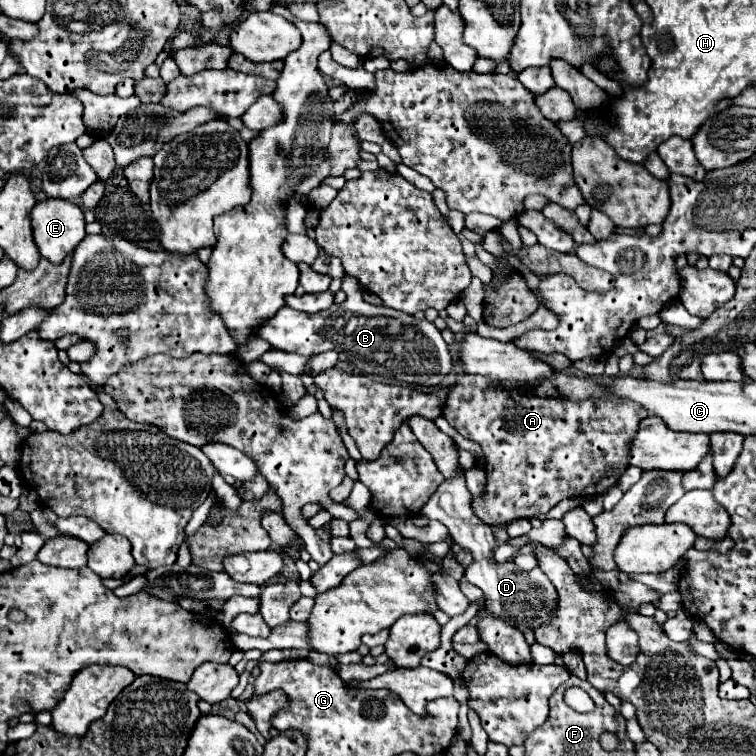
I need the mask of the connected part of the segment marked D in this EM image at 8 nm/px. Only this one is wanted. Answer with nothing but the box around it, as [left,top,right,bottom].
[421,476,557,632]

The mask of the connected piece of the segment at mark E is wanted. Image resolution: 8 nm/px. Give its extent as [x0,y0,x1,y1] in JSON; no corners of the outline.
[31,198,85,264]

